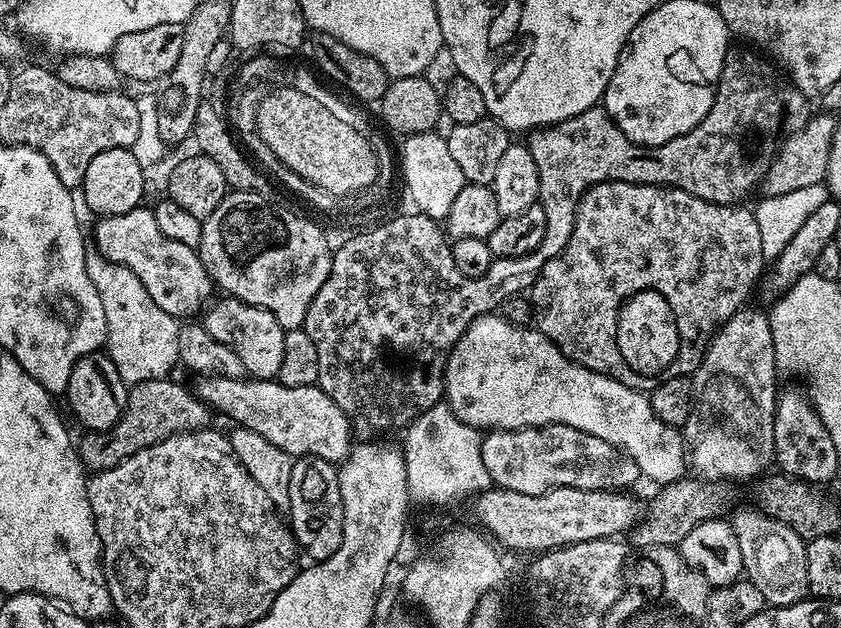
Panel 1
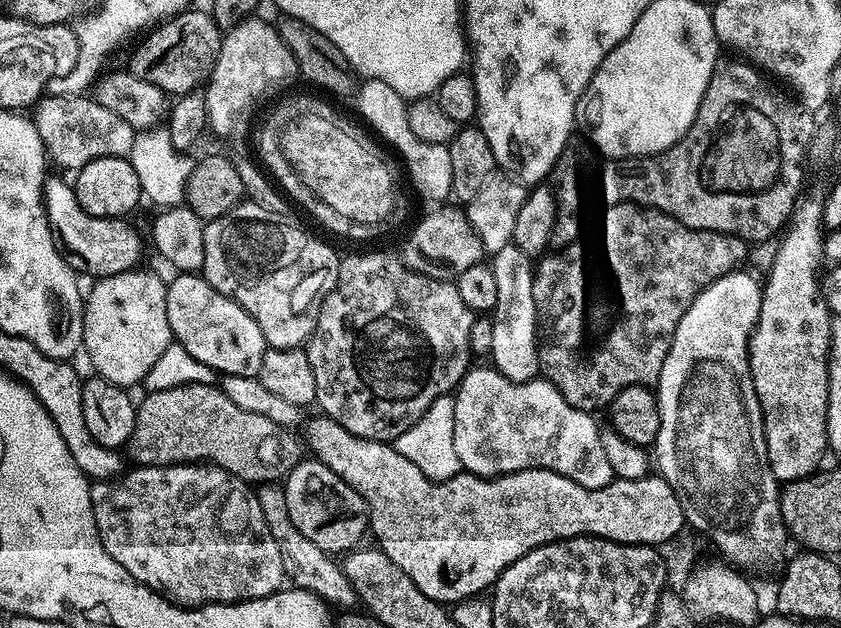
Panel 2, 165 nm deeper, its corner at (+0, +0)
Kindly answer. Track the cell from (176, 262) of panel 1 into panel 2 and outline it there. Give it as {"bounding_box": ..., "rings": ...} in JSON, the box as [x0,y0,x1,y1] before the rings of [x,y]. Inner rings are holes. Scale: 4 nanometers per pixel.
{"bounding_box":[44,178,142,278],"rings":[[[48,178],[44,182],[44,211],[48,225],[65,250],[65,260],[73,271],[92,274],[94,278],[104,278],[133,271],[142,256],[142,240],[137,230],[124,218],[91,216],[76,201],[73,185],[64,180]]]}

